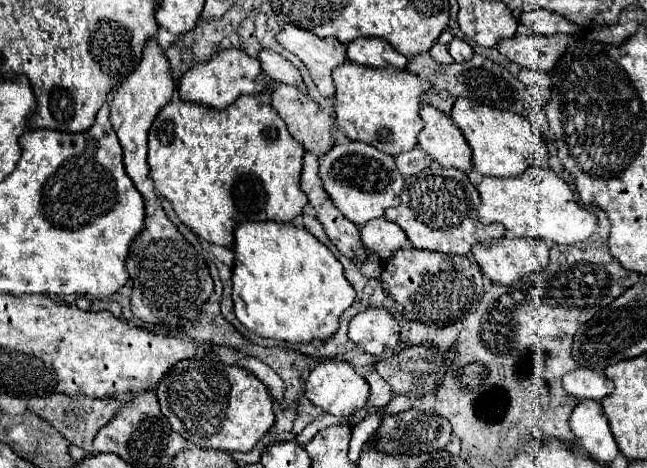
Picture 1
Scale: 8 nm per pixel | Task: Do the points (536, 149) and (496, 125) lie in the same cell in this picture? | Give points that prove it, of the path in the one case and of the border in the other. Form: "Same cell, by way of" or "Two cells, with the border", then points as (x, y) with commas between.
Same cell, by way of (525, 148)

